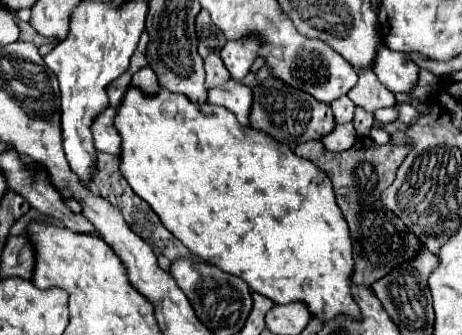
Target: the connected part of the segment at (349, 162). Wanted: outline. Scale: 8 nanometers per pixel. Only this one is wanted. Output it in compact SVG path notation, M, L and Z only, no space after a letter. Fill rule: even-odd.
M357 138L355 146L347 152L329 152L321 142L307 142L295 148L297 156L303 156L317 164L333 182L337 204L349 224L353 240L353 274L351 280L357 284L371 286L379 278L391 272L391 268L407 262L415 256L419 248L419 238L409 232L409 228L381 204L381 192L395 180L395 172L403 158L407 156L409 146L377 146L371 138Z

